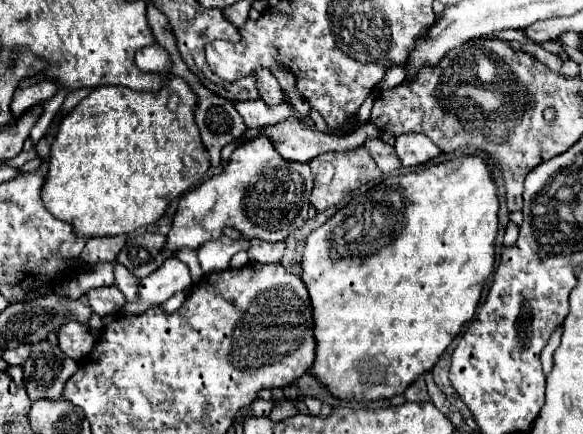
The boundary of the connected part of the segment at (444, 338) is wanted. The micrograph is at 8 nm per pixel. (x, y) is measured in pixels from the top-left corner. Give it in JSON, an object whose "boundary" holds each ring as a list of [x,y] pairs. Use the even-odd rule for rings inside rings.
{"boundary":[[[455,156],[445,164],[437,164],[419,172],[391,174],[381,184],[371,190],[355,196],[347,206],[343,206],[331,220],[319,226],[309,234],[303,258],[301,258],[301,280],[309,290],[309,300],[313,306],[313,326],[317,338],[317,362],[313,362],[313,374],[317,382],[331,394],[341,400],[357,400],[357,402],[375,402],[383,398],[393,398],[403,394],[421,374],[429,372],[445,348],[453,342],[453,338],[461,332],[461,326],[475,316],[481,288],[487,276],[493,270],[495,262],[495,236],[497,236],[497,186],[489,176],[487,164],[477,156]]]}

